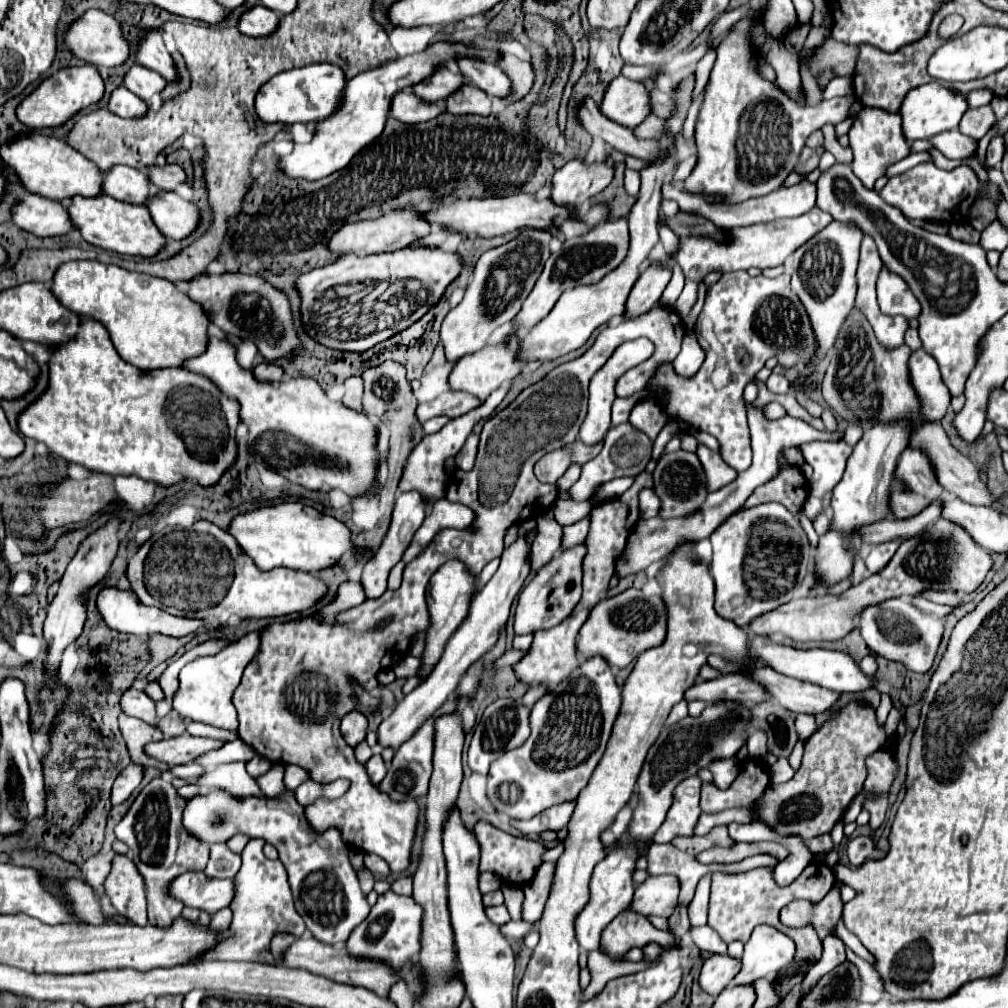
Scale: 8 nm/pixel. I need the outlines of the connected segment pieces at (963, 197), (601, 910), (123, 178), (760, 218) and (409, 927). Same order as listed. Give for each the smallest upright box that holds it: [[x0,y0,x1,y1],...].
[[880,162,1002,222],[574,846,644,952],[102,166,150,204],[662,178,816,228],[344,890,422,972]]

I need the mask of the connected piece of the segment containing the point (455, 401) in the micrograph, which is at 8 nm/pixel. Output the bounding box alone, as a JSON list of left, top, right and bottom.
[416,392,480,422]

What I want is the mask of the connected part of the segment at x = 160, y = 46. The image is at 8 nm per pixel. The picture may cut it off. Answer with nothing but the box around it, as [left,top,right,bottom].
[136,28,176,80]

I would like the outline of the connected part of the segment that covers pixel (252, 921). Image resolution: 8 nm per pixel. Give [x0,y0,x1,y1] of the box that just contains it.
[204,838,306,962]

